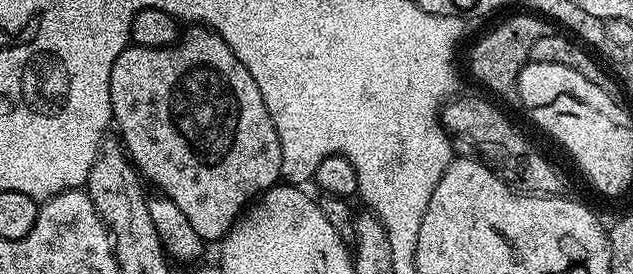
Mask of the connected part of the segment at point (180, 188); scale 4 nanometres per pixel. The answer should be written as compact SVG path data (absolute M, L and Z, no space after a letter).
M191 26L182 33L174 44L167 48L146 48L145 46L129 46L121 54L117 54L117 62L113 62L113 74L109 74L109 94L111 95L111 114L114 127L119 127L118 135L131 161L135 165L140 177L144 181L156 184L158 191L177 202L178 208L189 218L193 230L205 242L222 241L239 219L241 213L256 198L274 188L280 183L281 170L281 142L277 138L277 130L273 126L273 118L269 118L269 110L265 106L265 98L261 98L261 90L257 90L257 82L253 82L253 74L241 66L241 58L229 50L229 46L216 32L206 26Z

